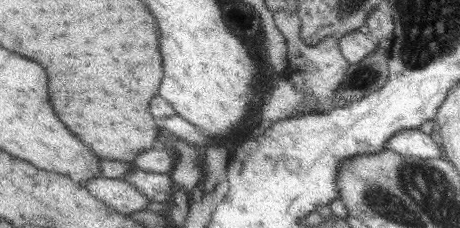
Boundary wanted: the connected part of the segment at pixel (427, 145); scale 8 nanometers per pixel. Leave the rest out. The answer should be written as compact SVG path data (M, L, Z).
M404 129L394 134L385 145L386 150L395 151L404 157L419 157L420 159L436 159L444 157L436 141L430 134L419 129Z

